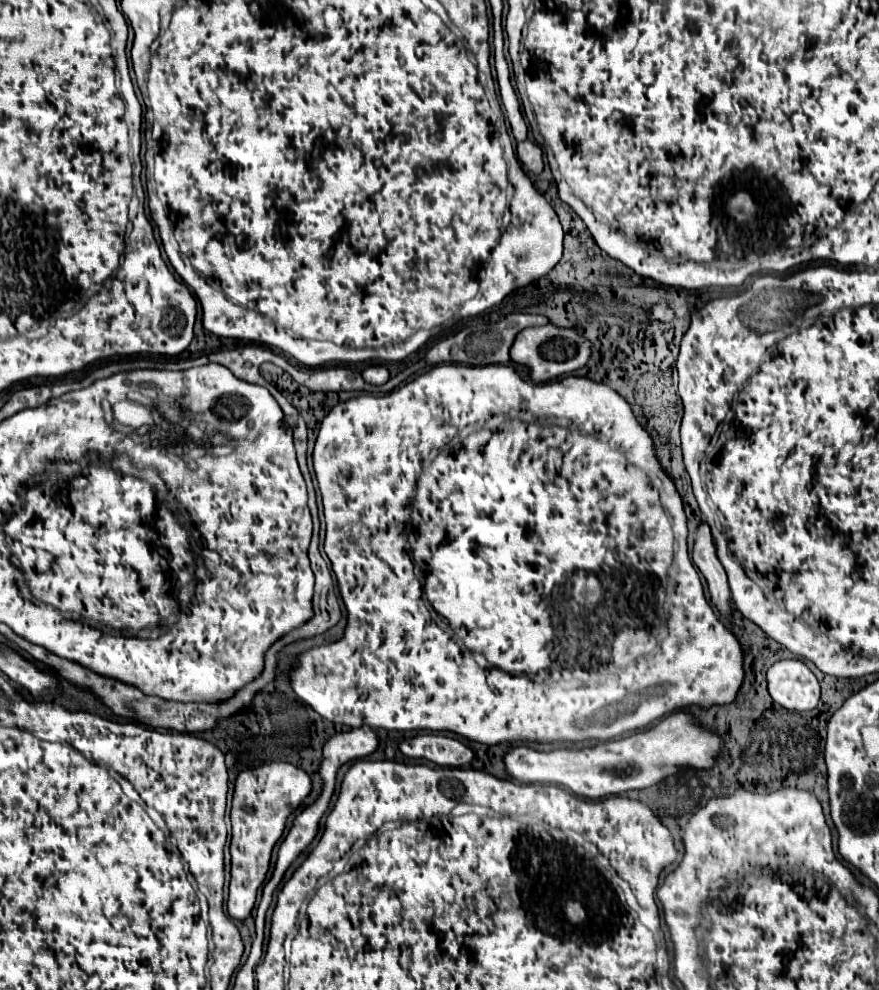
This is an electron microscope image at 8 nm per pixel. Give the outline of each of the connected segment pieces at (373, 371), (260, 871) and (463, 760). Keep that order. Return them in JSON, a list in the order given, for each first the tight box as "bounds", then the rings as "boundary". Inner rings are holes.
[{"bounds":[362,365,388,385],"boundary":[[[372,365],[368,369],[362,371],[362,379],[366,383],[372,383],[372,385],[384,385],[388,381],[388,369],[382,367],[382,365]]]},{"bounds":[228,763,312,919],"boundary":[[[268,763],[258,769],[242,771],[236,779],[234,801],[230,811],[232,821],[232,877],[228,887],[228,913],[232,919],[246,919],[256,903],[258,887],[262,885],[268,867],[270,855],[284,831],[286,817],[306,799],[312,789],[312,781],[308,773],[290,765],[290,763]]]},{"bounds":[400,735,474,767],"boundary":[[[416,735],[402,741],[400,751],[406,757],[428,759],[440,767],[466,767],[474,761],[474,751],[464,743],[442,735]]]}]

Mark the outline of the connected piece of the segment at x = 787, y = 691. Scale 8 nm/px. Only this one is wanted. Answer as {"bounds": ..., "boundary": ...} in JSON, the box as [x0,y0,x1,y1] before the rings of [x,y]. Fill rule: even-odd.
{"bounds":[768,659,820,711],"boundary":[[[800,659],[774,663],[768,669],[768,691],[788,711],[810,711],[820,701],[820,683]]]}

